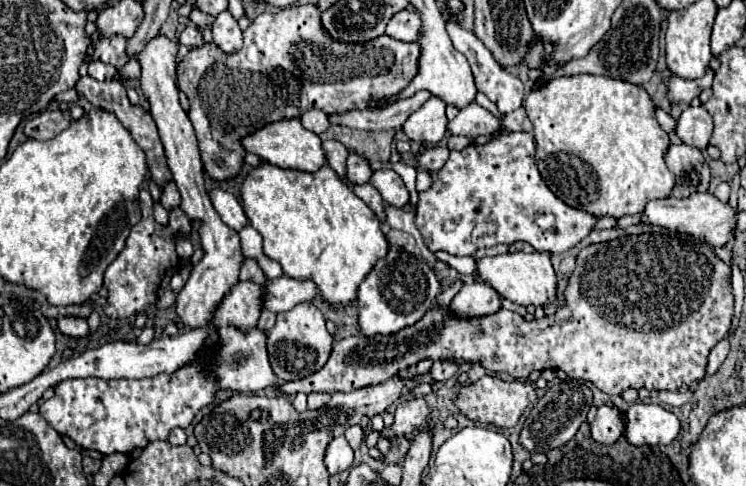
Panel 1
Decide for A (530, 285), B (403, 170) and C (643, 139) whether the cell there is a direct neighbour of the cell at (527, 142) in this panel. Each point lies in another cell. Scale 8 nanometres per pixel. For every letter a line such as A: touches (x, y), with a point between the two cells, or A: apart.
A: touches (543, 251)
B: touches (417, 201)
C: touches (549, 187)

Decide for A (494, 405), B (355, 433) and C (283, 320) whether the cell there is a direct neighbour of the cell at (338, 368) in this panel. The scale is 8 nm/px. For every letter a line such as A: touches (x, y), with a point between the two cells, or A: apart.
A: touches (519, 379)
B: apart
C: touches (314, 371)

